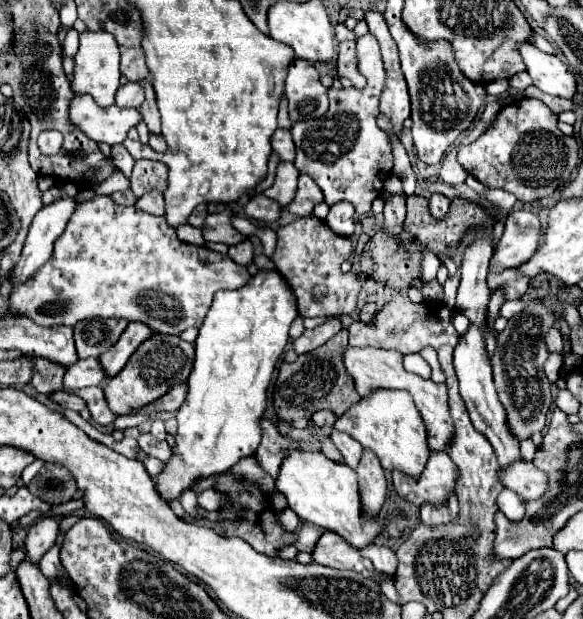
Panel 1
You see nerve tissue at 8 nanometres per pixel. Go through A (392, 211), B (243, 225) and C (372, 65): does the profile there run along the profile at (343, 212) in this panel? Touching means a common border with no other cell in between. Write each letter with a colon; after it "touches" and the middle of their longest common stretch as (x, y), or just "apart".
A: apart
B: apart
C: touches (346, 201)

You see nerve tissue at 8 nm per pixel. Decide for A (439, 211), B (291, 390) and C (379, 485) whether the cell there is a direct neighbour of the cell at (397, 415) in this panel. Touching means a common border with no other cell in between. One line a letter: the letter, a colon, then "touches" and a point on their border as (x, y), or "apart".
A: apart
B: touches (349, 407)
C: touches (376, 457)

